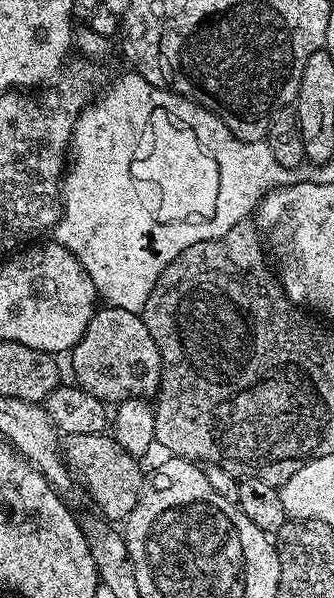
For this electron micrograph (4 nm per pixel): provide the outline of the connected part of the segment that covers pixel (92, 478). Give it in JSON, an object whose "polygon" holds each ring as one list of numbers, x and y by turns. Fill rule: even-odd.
{"polygon":[[105,433,95,435,68,435,63,441,63,456,70,474,81,480,89,497,101,508,100,516,110,523,124,522,126,517,135,511,135,503,139,503,141,488,146,474,141,473,142,462,132,457,112,436]]}

